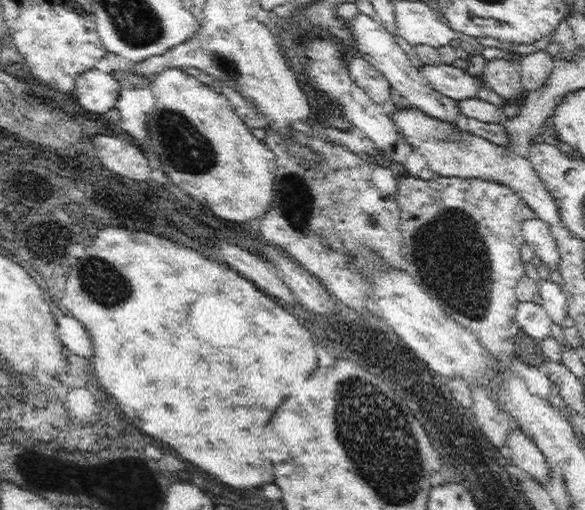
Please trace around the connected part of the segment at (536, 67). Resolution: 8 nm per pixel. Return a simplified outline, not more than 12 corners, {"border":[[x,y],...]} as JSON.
{"border":[[546,51],[518,62],[525,96],[545,87],[555,67]]}

